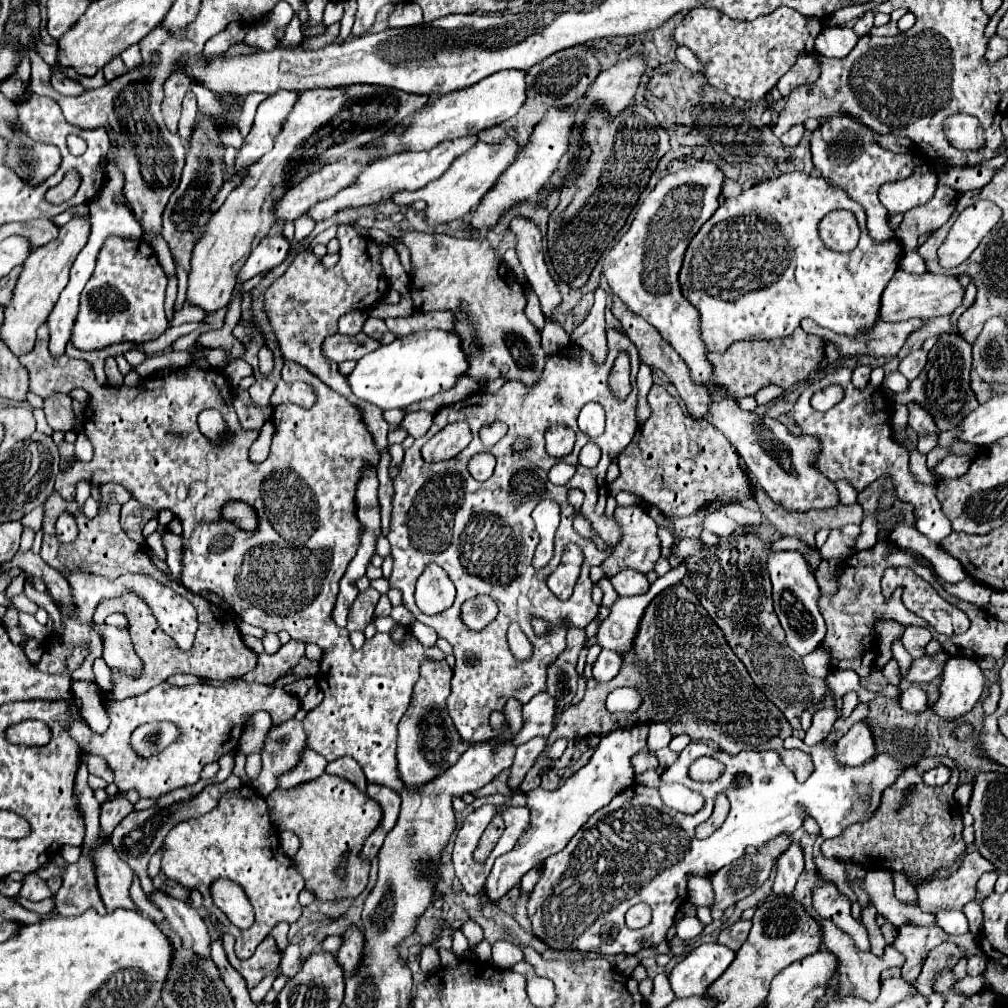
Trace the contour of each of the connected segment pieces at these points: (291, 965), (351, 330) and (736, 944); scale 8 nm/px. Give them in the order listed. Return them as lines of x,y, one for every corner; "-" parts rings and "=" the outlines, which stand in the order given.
289,944
287,950
283,952
283,958
281,958
281,970
283,970
283,974
293,978
301,970
301,962
303,960
301,960
301,954
299,954
299,946
=
365,310
349,312
349,314
345,314
345,316
339,320
339,332
341,332
341,334
355,334
355,332
361,330
363,320
367,320
367,312
365,312
=
739,920
719,934
719,944
737,952
743,946
743,942
747,940
749,930
751,930
751,920

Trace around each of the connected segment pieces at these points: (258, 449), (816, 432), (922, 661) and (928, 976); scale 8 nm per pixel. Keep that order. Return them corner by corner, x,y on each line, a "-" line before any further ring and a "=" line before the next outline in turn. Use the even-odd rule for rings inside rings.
267,422
259,434
259,438
253,442
253,446
249,448
249,460
251,462
263,462
269,456
269,446
271,446
271,438
275,434
275,426
273,422
=
837,368
833,374
827,374
825,378
813,382
795,402
793,420
801,428
801,436
813,436
821,442
821,454
813,462
815,468
833,484
837,480
849,482
857,492
863,492
871,482
877,478
889,476
891,488
895,490
897,500
907,502
913,506
915,512
915,528
929,538
931,542
939,544
939,540
947,538
951,534
951,524
947,516
941,512
941,504
935,496
935,486
917,482
915,476
909,470
909,454
907,450
895,442
891,420
893,406
885,392
881,388
875,388
867,384
863,390
855,388
851,382
851,370
849,368
-
829,384
841,384
845,388
845,398
829,412
817,412
811,408
809,400
813,392
829,386
=
945,650
937,652
935,656
923,656
919,660
913,662
913,666
909,668
909,672
903,676
903,682
909,684
919,684
919,682
931,682
935,678
939,678
943,674
945,664
949,662
949,654
=
945,940
943,944
935,946
927,954
927,958
923,962
923,968
921,968
921,974
919,974
917,982
913,984
919,990
919,994
933,994
931,984
933,984
933,976
937,974
937,970
941,970
945,966
955,966
959,962
961,954
963,952
951,940

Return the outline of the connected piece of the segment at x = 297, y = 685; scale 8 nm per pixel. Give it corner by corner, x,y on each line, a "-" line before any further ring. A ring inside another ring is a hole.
306,677
301,680
287,684
284,690
288,691
291,695
301,700
307,691
317,683
315,677

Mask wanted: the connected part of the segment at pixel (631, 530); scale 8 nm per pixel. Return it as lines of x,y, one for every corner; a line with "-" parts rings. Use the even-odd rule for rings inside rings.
639,504
617,506
615,508
615,518
619,520
619,524
623,528
623,540
621,540
619,548
615,548
615,552
609,556
609,560
603,562
601,568
607,572
607,576
615,576
617,572
621,572
627,567
647,574
649,570
653,570
655,562
659,560
659,548
661,548
661,540
657,536
655,520
647,514
647,508
643,508
-
647,520
649,520
649,524
647,524

